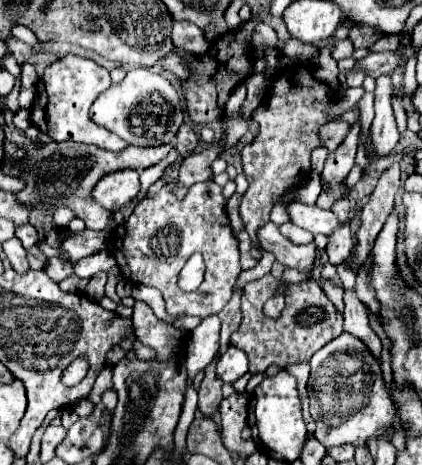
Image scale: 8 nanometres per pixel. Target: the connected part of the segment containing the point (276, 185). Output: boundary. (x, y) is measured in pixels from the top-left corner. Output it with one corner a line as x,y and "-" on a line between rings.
294,66
272,80
266,106
254,110
252,118
260,124
260,134
242,150
242,166
250,186
240,200
240,218
254,244
258,244
258,228
270,220
268,214
274,206
274,198
290,188
302,186
302,182
310,176
310,152
312,148
322,146
318,126
328,122
324,110
336,96
338,92
324,82
318,82
308,68

